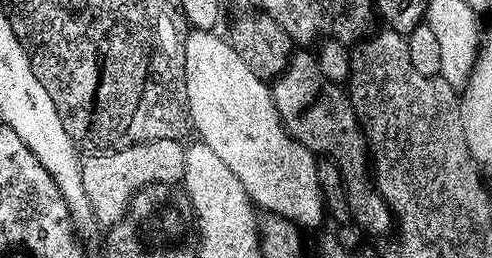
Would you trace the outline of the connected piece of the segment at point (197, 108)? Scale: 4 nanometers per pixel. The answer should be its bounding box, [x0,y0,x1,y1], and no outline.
[181,30,327,230]

